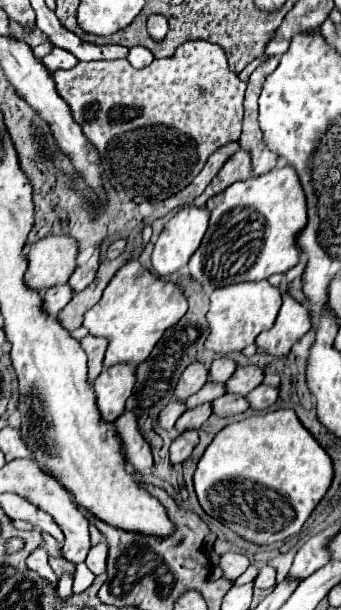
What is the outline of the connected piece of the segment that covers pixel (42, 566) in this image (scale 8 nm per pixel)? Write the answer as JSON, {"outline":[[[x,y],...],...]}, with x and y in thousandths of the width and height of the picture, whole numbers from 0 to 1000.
{"outline":[[[109,897],[109,900],[85,910],[85,916],[79,916],[79,930],[85,930],[91,936],[114,939],[114,943],[120,943],[126,949],[138,949],[144,956],[155,956],[155,962],[167,962],[173,946],[155,939],[150,926],[138,923],[138,903],[132,903],[126,897]]]}

